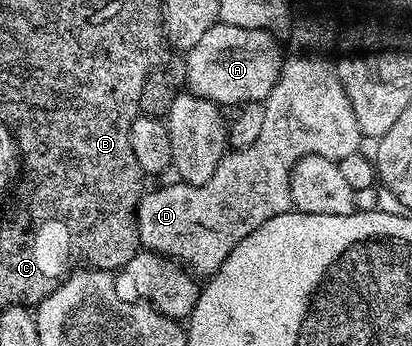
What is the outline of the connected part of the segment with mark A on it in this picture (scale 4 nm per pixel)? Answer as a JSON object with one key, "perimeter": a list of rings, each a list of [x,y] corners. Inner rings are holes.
{"perimeter":[[[217,22],[210,32],[202,35],[202,40],[186,52],[188,63],[184,74],[188,77],[187,89],[221,107],[239,107],[251,100],[264,102],[274,88],[284,67],[285,51],[280,51],[280,42],[270,30],[238,28],[225,22]]]}

